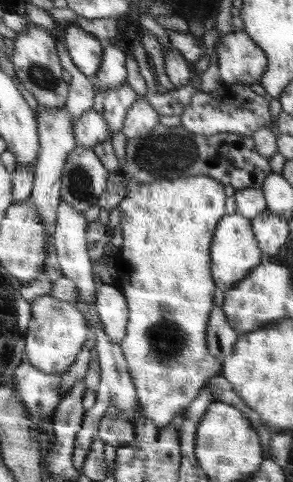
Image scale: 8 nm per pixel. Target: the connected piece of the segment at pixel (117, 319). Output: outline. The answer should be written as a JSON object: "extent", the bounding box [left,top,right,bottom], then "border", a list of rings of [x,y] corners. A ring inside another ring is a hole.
{"extent":[95,283,129,344],"border":[[[103,283],[97,288],[95,304],[104,332],[112,342],[119,344],[127,335],[129,314],[123,292],[113,283]]]}

